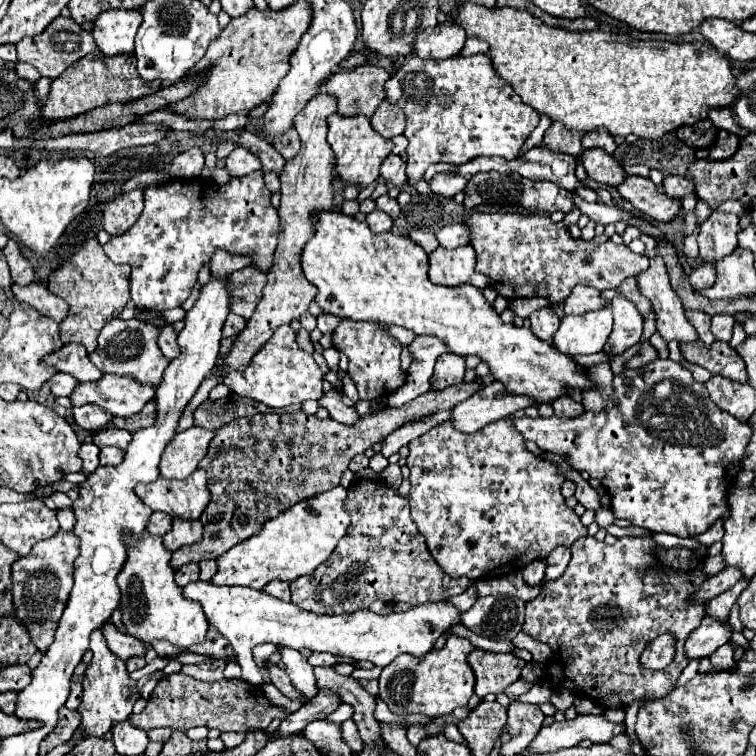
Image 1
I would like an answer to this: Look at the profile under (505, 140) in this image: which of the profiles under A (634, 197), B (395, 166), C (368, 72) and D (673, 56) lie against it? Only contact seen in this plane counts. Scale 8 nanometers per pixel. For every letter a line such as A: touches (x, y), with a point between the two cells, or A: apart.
A: apart
B: touches (406, 174)
C: touches (385, 87)
D: touches (510, 86)

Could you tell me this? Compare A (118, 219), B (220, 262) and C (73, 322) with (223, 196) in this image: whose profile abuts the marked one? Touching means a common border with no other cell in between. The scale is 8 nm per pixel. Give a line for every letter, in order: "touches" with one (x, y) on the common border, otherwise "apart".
A: touches (136, 220)
B: touches (230, 253)
C: touches (121, 262)

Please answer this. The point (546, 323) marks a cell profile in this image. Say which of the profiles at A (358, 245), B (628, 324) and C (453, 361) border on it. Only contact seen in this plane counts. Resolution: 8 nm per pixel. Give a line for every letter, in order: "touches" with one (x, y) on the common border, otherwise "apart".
A: touches (537, 337)
B: apart
C: apart

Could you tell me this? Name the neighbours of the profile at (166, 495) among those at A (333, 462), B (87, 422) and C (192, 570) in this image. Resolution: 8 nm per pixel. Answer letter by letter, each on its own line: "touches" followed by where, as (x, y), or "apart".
A: touches (208, 489)
B: apart
C: apart

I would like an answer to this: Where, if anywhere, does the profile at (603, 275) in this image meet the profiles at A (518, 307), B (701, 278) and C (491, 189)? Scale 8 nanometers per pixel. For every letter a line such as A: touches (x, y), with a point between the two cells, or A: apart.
A: touches (533, 296)
B: apart
C: touches (527, 214)

